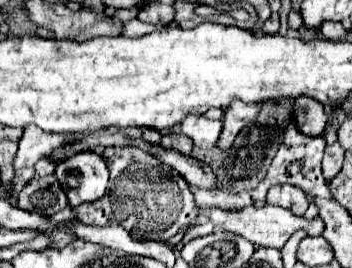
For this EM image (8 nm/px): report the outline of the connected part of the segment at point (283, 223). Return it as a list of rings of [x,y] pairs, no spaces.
[[[265,205],[265,207],[245,207],[245,209],[239,209],[239,211],[225,211],[225,209],[213,209],[211,211],[211,221],[215,227],[223,227],[227,231],[233,231],[241,237],[245,237],[247,241],[251,241],[255,247],[275,247],[275,249],[281,249],[287,239],[303,229],[307,235],[323,235],[323,219],[321,217],[315,217],[315,219],[305,219],[305,217],[299,217],[295,213],[291,213],[289,209],[281,209],[281,207],[273,207],[273,205]]]

